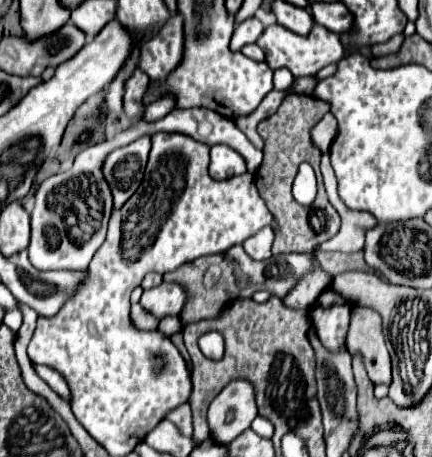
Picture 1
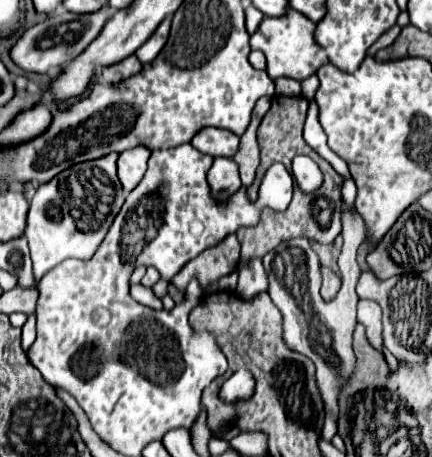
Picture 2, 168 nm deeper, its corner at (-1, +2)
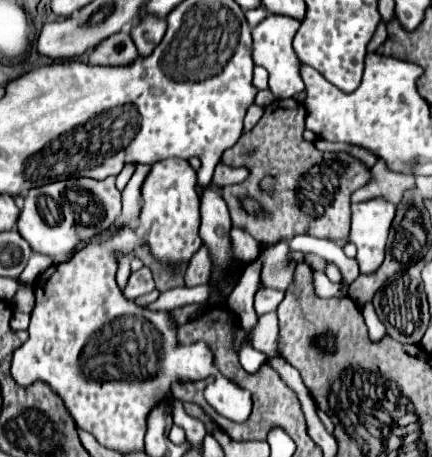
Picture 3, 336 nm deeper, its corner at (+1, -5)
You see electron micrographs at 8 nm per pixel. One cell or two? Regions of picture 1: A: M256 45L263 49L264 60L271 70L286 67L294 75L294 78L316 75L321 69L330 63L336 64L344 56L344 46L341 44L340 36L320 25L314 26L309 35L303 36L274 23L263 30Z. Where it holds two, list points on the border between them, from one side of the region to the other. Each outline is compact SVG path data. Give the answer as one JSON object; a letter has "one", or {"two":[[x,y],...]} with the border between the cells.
{"A":"one"}

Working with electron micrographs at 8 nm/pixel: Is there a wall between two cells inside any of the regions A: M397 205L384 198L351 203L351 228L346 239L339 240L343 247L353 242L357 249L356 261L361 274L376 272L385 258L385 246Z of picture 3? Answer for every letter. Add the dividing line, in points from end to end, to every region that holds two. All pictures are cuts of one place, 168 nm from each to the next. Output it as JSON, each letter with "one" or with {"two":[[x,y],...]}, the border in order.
{"A":"one"}

